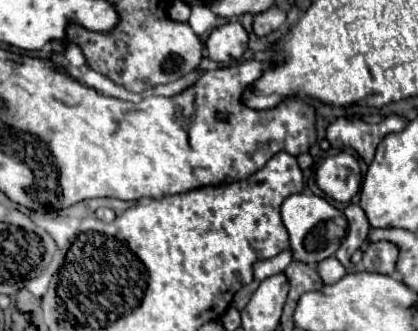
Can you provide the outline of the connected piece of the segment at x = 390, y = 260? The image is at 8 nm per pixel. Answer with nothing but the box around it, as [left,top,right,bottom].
[363,241,399,275]

